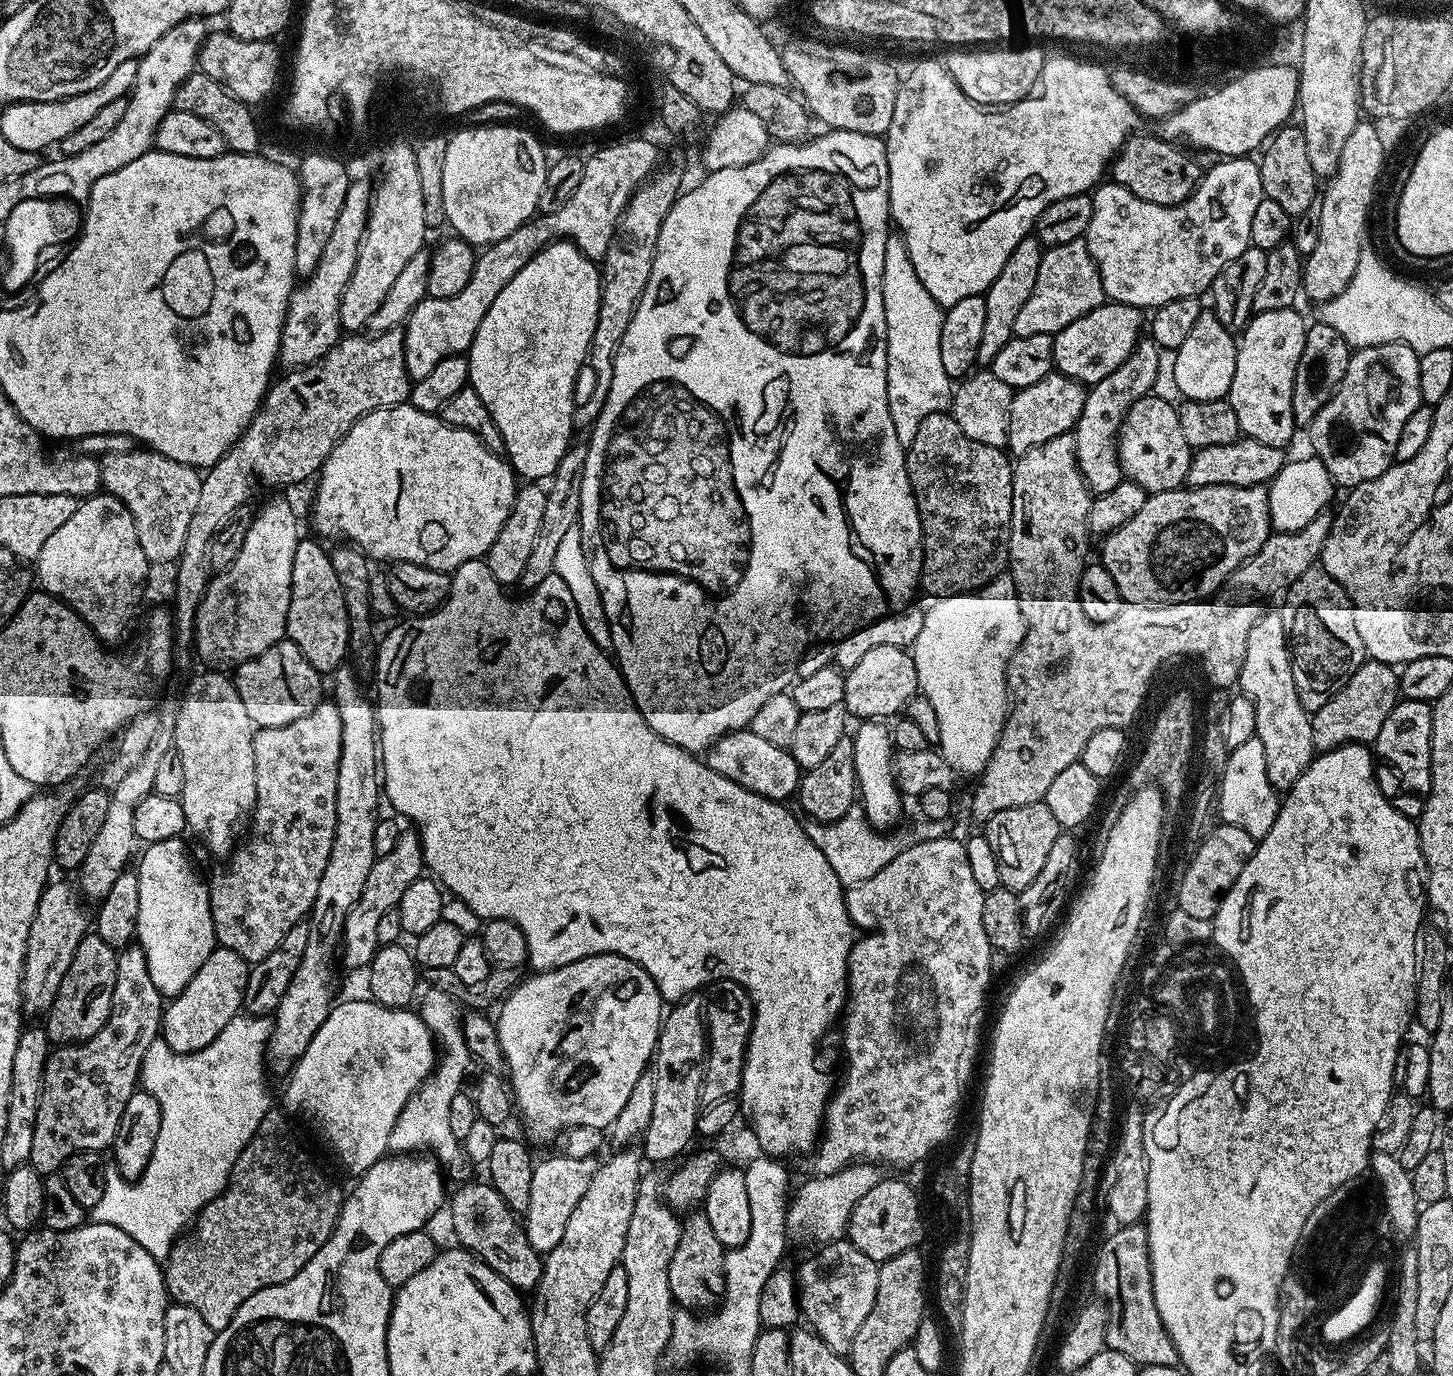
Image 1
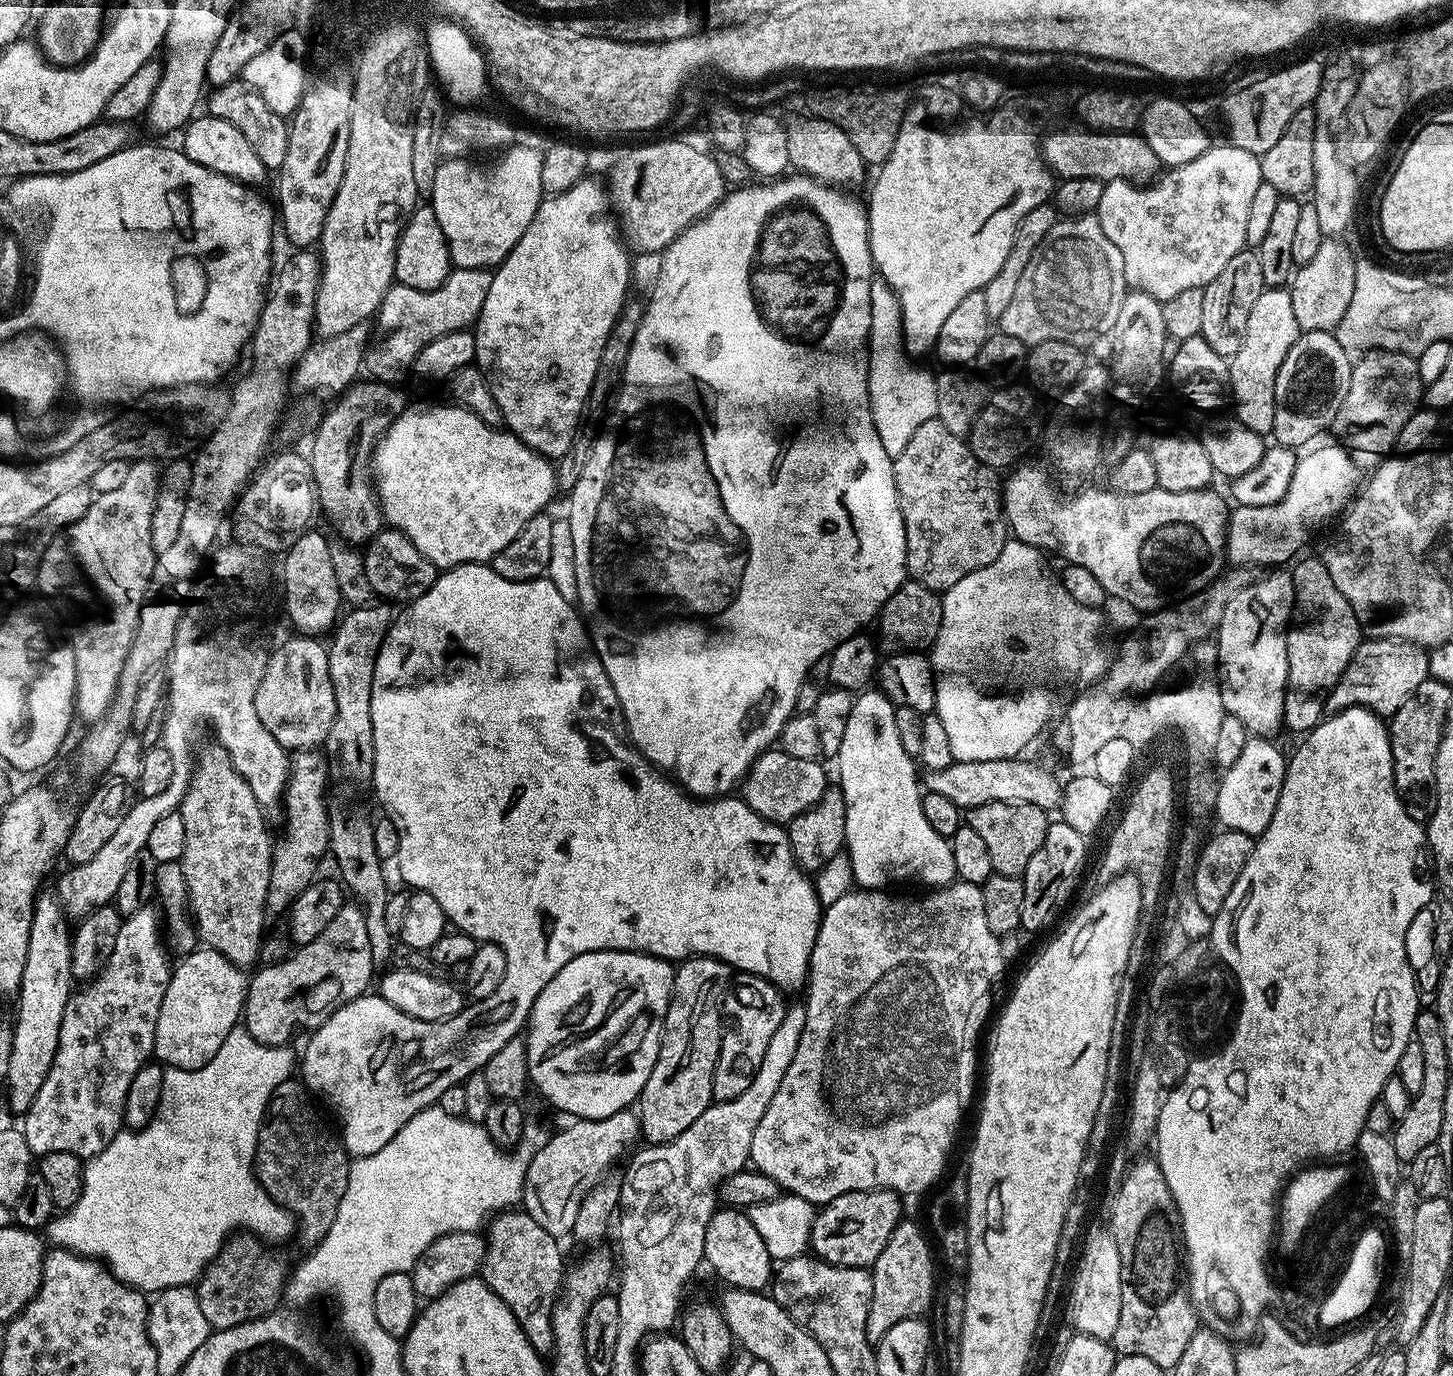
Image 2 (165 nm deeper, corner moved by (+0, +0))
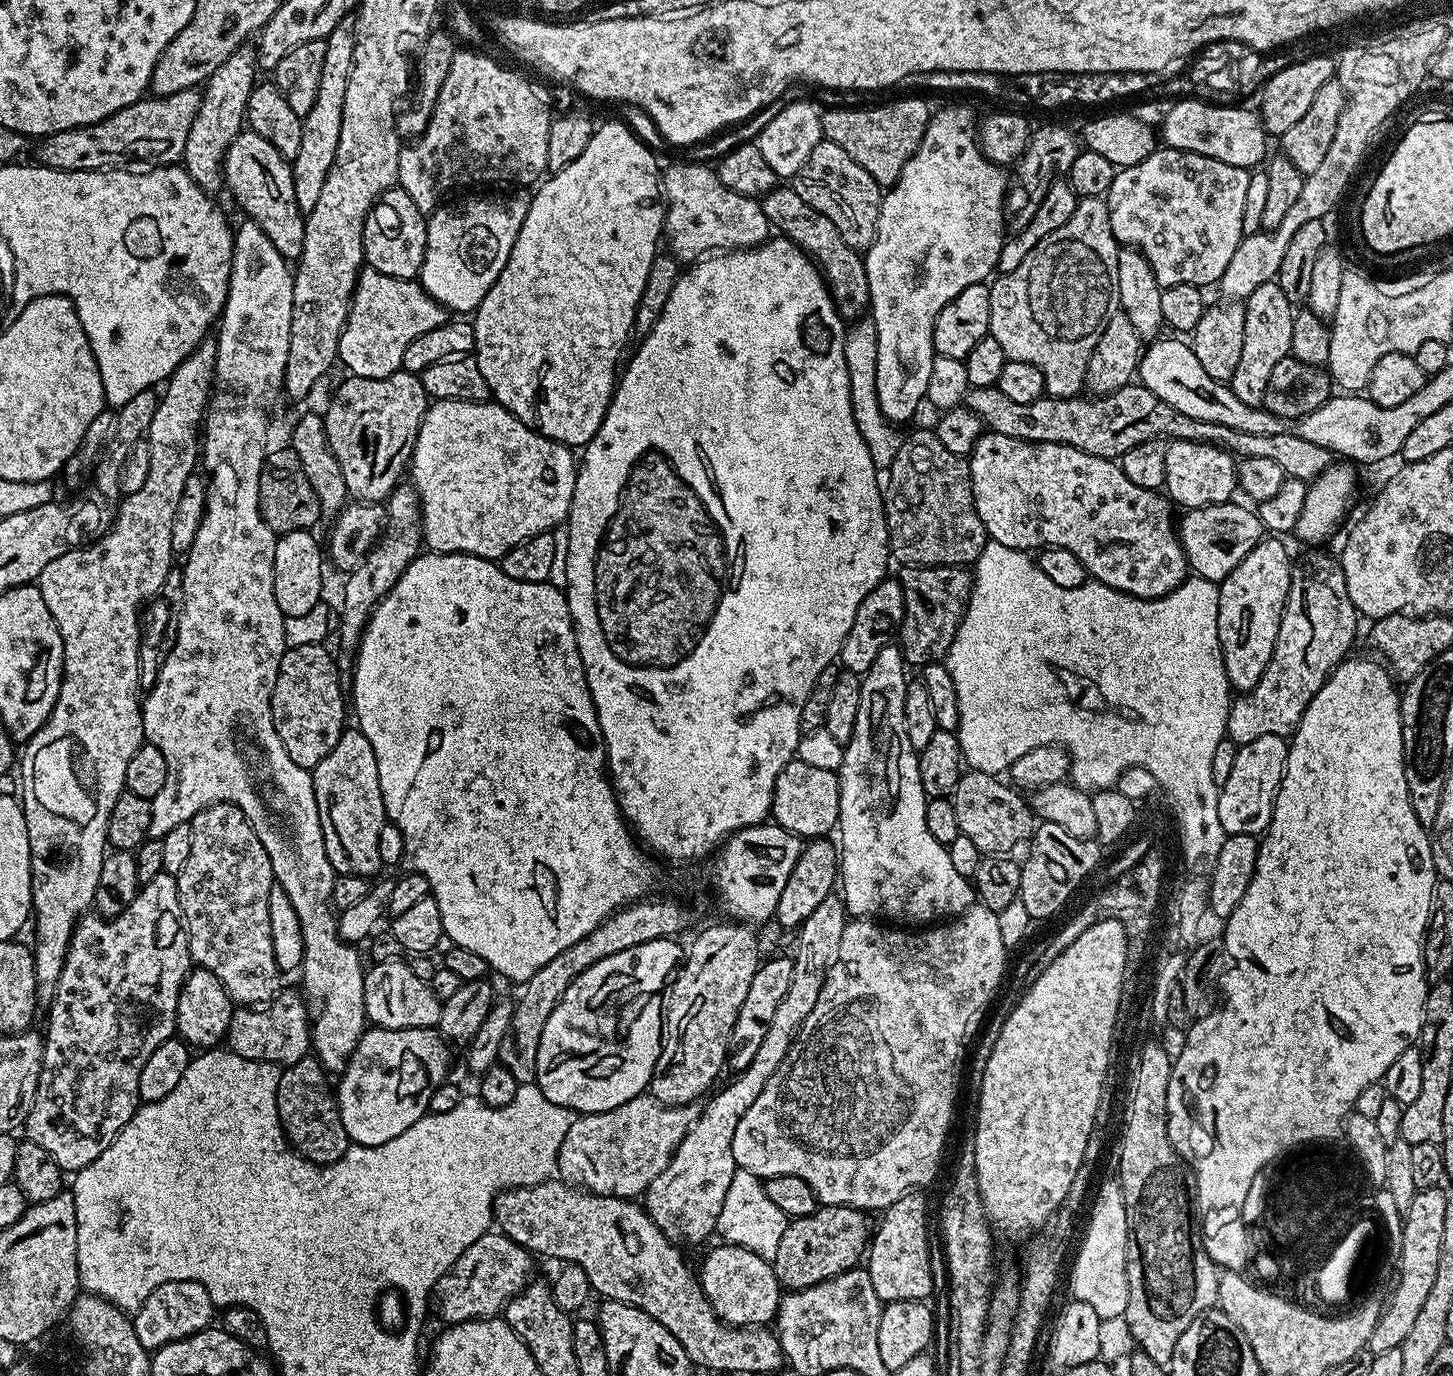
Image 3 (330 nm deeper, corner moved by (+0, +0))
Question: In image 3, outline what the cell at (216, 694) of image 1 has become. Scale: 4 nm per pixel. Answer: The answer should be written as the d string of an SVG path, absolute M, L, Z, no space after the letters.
M211 804L194 814L190 831L190 855L175 877L191 963L214 974L237 1005L263 1005L281 987L268 905L272 888L274 892L270 858L242 810L233 804Z

